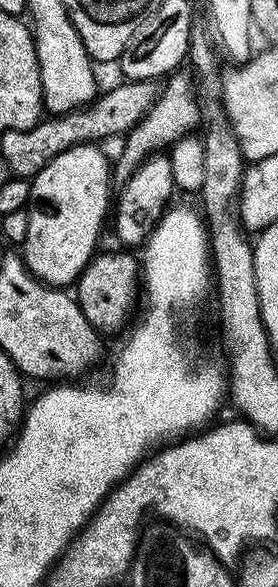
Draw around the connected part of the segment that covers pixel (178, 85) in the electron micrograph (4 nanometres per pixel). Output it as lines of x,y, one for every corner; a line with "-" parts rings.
178,71
168,78
160,86
157,102
154,103
147,111
147,115
143,115
143,119
132,131
124,138
125,146
121,149
121,154
118,155
117,161
112,162
111,177
114,182
124,183
131,179
134,171
140,167
143,162
152,157
154,153
164,150
166,147
172,147
180,137
190,136
194,132
193,129
197,125
197,97
193,94
193,85
189,82
189,77
185,71

